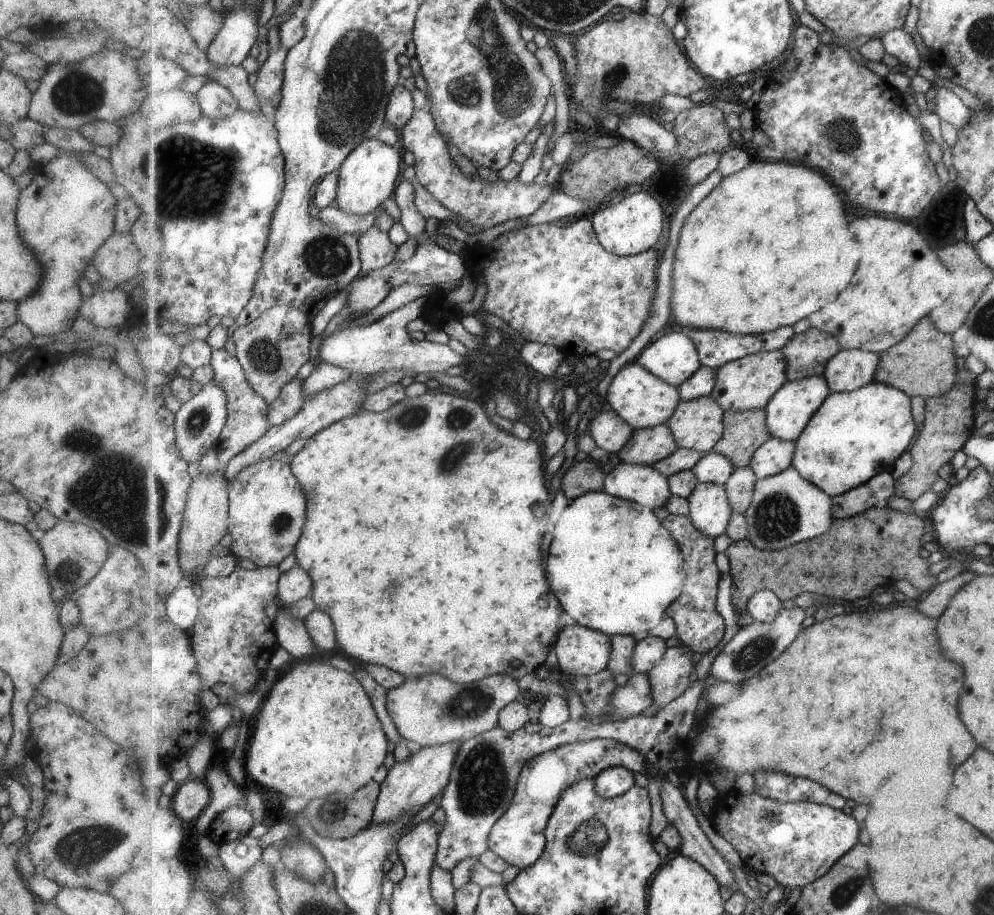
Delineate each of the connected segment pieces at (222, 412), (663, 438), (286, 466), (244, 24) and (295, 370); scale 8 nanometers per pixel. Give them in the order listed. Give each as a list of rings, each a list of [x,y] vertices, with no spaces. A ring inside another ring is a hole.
[[[211,382],[203,386],[189,402],[174,405],[176,432],[180,455],[187,462],[199,461],[209,448],[215,448],[228,419],[228,396],[226,390]]]
[[[667,423],[635,429],[629,443],[618,453],[622,462],[654,465],[679,450],[678,440]]]
[[[268,458],[263,462],[248,466],[232,482],[230,487],[230,515],[228,518],[234,543],[231,552],[237,558],[247,558],[259,567],[277,567],[279,562],[285,560],[298,546],[299,539],[302,538],[304,527],[306,526],[308,511],[308,498],[303,490],[303,485],[292,471],[290,462]]]
[[[236,3],[233,9],[225,12],[225,20],[223,28],[215,37],[215,40],[209,45],[207,50],[208,57],[211,62],[219,66],[241,66],[245,62],[245,58],[250,55],[251,49],[255,46],[257,38],[259,38],[259,28],[257,28],[257,18],[260,14],[260,9],[252,9],[250,5],[245,3]]]
[[[274,306],[255,322],[232,330],[235,355],[241,361],[247,380],[269,404],[279,398],[283,387],[297,379],[301,367],[311,361],[314,334],[313,318],[308,313],[297,307]]]

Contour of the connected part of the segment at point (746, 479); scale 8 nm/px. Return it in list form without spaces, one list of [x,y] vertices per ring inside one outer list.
[[[741,467],[734,470],[734,474],[725,486],[730,498],[731,508],[735,513],[746,513],[754,500],[755,485],[758,476],[751,467]]]

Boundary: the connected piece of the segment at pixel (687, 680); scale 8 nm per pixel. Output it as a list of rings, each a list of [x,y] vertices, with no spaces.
[[[685,644],[667,649],[661,662],[649,672],[656,706],[662,709],[690,687],[695,664],[693,654]]]

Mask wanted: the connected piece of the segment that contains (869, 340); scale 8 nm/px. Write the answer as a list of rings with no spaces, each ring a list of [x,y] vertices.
[[[880,214],[861,216],[851,224],[851,228],[855,228],[855,236],[859,236],[859,242],[863,244],[859,272],[855,272],[855,280],[847,286],[839,300],[811,314],[808,320],[811,326],[836,336],[843,349],[863,349],[882,355],[905,339],[924,316],[940,307],[951,296],[951,270],[941,262],[925,236],[903,219],[885,218]]]

